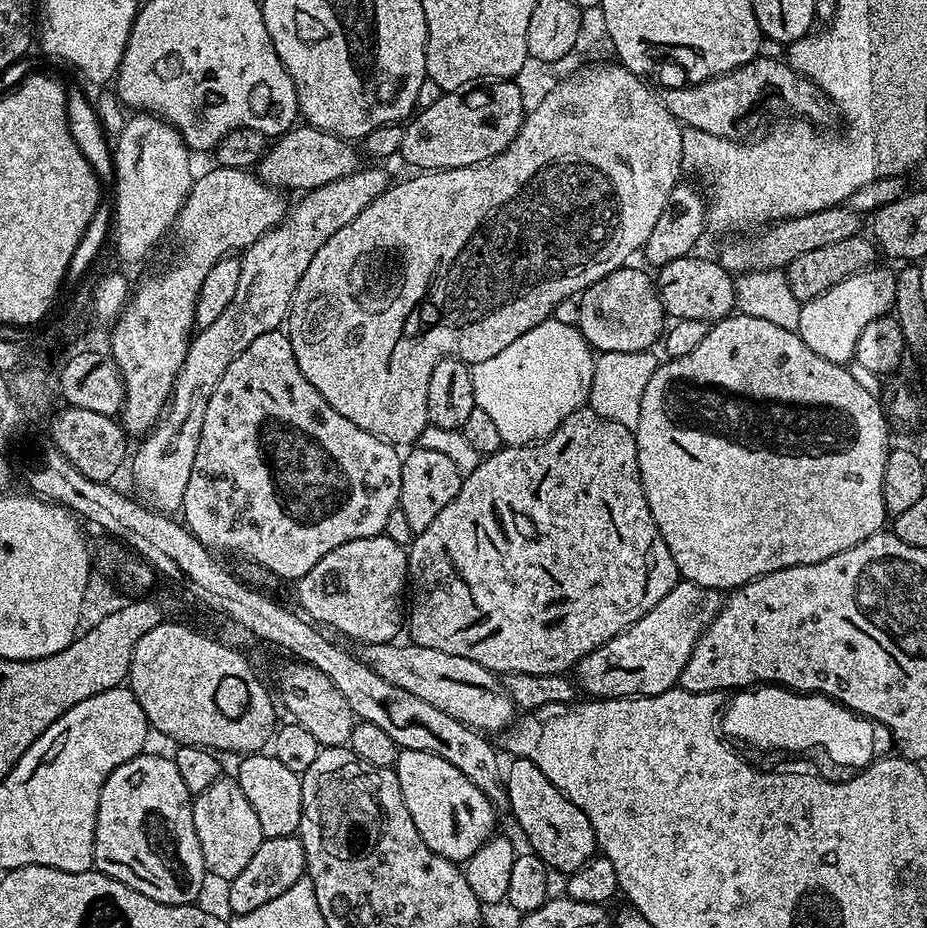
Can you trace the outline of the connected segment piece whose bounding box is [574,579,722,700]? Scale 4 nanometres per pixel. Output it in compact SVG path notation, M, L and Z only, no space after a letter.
M681 579L674 590L670 590L670 594L666 594L666 598L662 598L662 602L654 606L654 610L638 618L638 622L634 622L629 628L610 638L610 642L598 646L598 650L586 654L586 658L578 661L574 669L575 683L583 691L585 688L589 697L601 700L621 700L623 696L653 696L677 687L698 638L707 630L710 622L714 622L720 612L721 603L722 596L717 589L698 586L694 582Z

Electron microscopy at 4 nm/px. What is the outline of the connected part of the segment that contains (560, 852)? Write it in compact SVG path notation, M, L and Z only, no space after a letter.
M513 759L511 763L506 768L508 808L528 839L527 847L542 858L549 869L556 871L557 868L563 874L578 871L598 852L590 818L586 818L586 814L582 814L582 810L578 810L570 798L563 796L558 786L554 786L554 782L550 782L550 778L546 778L546 774L534 766L534 762Z

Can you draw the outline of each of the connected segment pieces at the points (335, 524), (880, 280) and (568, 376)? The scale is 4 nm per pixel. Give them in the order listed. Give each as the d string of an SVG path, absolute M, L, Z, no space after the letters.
M277 330L275 332L267 332L259 338L254 338L254 342L250 342L250 346L246 346L246 350L242 350L242 354L238 354L238 358L234 358L234 362L230 362L230 366L226 366L226 374L222 374L222 382L218 382L218 386L214 386L214 394L210 394L210 403L206 405L206 418L202 421L202 438L198 438L198 454L194 454L194 466L190 469L190 482L186 482L186 494L182 505L182 520L188 529L194 534L194 538L198 538L198 542L202 542L209 550L217 550L216 548L225 548L228 552L241 552L251 563L260 565L265 573L281 576L284 580L295 582L303 578L303 576L314 570L314 566L318 566L318 562L322 562L324 556L330 554L330 550L338 550L338 546L342 546L346 542L354 542L355 540L370 540L379 537L386 526L386 518L390 518L390 514L398 507L400 502L400 487L402 486L402 459L401 453L393 445L386 443L385 440L379 440L374 434L366 434L366 430L362 430L358 426L354 426L354 422L350 422L350 418L342 418L342 414L338 414L338 410L334 410L330 406L330 402L326 402L326 398L322 398L322 394L318 390L314 390L314 386L310 386L310 382L306 382L306 374L302 374L302 370L298 370L298 362L294 358L294 350L290 346L290 338L287 331Z
M873 266L866 272L854 274L838 282L838 286L830 286L830 290L822 295L801 303L796 331L802 342L806 342L814 354L826 358L826 362L851 365L856 355L858 337L862 335L862 330L866 330L866 322L874 322L874 318L887 316L893 311L896 272L880 267Z
M549 318L534 326L534 330L526 330L518 342L510 342L510 346L494 354L494 358L471 365L476 406L486 410L498 434L502 434L505 445L535 444L554 434L554 430L558 430L558 426L562 426L570 414L588 404L595 365L594 349L584 340L579 328Z

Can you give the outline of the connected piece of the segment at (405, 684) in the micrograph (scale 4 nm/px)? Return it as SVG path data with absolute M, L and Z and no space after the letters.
M393 642L390 644L365 644L359 649L358 655L364 665L378 678L398 686L402 690L410 690L414 698L422 698L422 702L430 702L430 706L438 706L442 714L450 714L450 718L458 718L467 728L475 728L485 734L503 733L517 719L518 709L508 696L497 673L478 662L470 662L470 658L458 658L458 654L446 654L442 650L430 650L430 646L418 646L411 642Z

